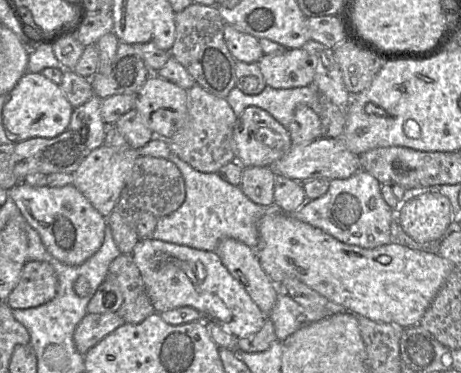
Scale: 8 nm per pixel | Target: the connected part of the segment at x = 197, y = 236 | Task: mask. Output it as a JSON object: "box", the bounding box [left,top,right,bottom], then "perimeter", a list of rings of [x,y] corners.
{"box":[137,138,279,251],"perimeter":[[[152,138],[137,151],[138,157],[152,156],[172,161],[180,170],[185,182],[184,202],[173,213],[158,218],[152,238],[206,251],[215,251],[222,239],[233,238],[256,250],[259,244],[258,220],[268,212],[279,210],[275,205],[256,204],[240,187],[223,180],[218,173],[205,173],[194,169],[158,138]]]}

